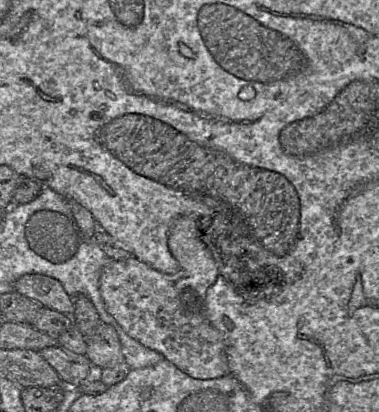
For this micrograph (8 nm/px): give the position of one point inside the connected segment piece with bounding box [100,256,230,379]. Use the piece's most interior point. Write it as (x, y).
(167, 313)

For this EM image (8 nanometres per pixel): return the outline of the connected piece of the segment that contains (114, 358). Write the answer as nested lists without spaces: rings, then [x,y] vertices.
[[[100,323],[86,343],[86,356],[95,368],[113,368],[125,362],[118,334],[111,325]]]

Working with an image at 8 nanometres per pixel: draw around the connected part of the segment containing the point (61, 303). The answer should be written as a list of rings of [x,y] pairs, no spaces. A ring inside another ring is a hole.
[[[27,274],[16,280],[11,288],[20,294],[65,315],[73,315],[74,299],[55,278],[44,274]]]

